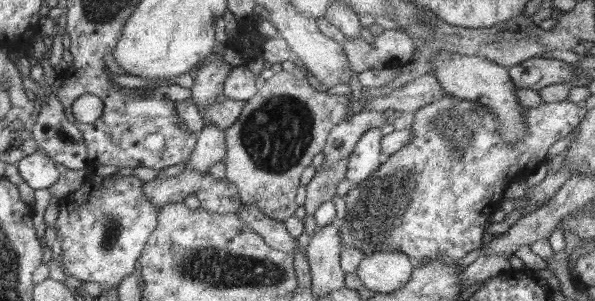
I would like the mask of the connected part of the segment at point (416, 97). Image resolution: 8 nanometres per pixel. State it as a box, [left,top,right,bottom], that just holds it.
[361,73,448,113]

